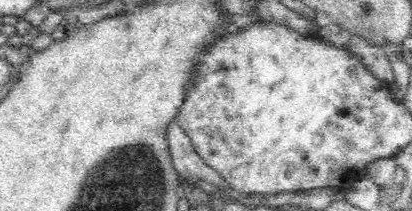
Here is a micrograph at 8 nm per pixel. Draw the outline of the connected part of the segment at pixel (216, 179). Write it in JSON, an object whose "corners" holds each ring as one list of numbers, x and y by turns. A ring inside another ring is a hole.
{"corners":[[173,118,166,127,166,138,168,138,168,149,173,161,173,167,182,181,198,187,200,181,217,185,221,190,226,187,220,173,212,170,194,149,191,139,176,118]]}

